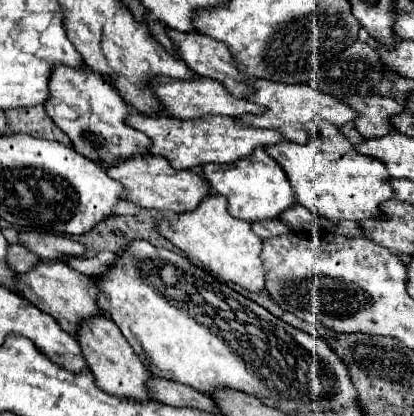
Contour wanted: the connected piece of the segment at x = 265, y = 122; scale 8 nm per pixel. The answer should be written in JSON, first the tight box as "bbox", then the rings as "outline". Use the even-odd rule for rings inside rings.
{"bbox":[236,80,356,144],"outline":[[[254,80],[250,88],[252,88],[252,92],[248,94],[248,100],[264,106],[266,112],[256,114],[256,116],[244,114],[244,116],[236,118],[236,122],[244,122],[244,126],[256,126],[256,128],[274,128],[286,140],[292,140],[296,144],[304,144],[310,140],[310,132],[308,132],[306,124],[312,120],[328,120],[334,126],[342,126],[342,124],[350,122],[352,118],[356,118],[356,112],[348,104],[344,104],[308,84],[284,86],[284,84],[276,84],[276,82],[268,82],[268,80]]]}

